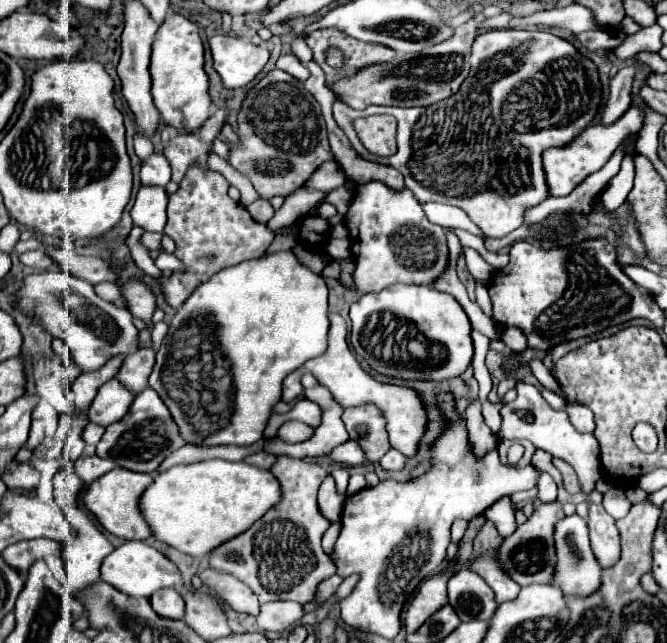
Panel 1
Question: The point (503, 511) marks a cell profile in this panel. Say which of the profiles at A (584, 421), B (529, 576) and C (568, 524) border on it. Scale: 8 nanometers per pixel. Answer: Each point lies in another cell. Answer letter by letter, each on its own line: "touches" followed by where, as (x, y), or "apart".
A: apart
B: touches (513, 532)
C: apart

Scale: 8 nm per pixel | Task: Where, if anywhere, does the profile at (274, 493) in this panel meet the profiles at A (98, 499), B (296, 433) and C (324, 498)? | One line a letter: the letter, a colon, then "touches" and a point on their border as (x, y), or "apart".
A: touches (142, 509)
B: apart
C: apart

